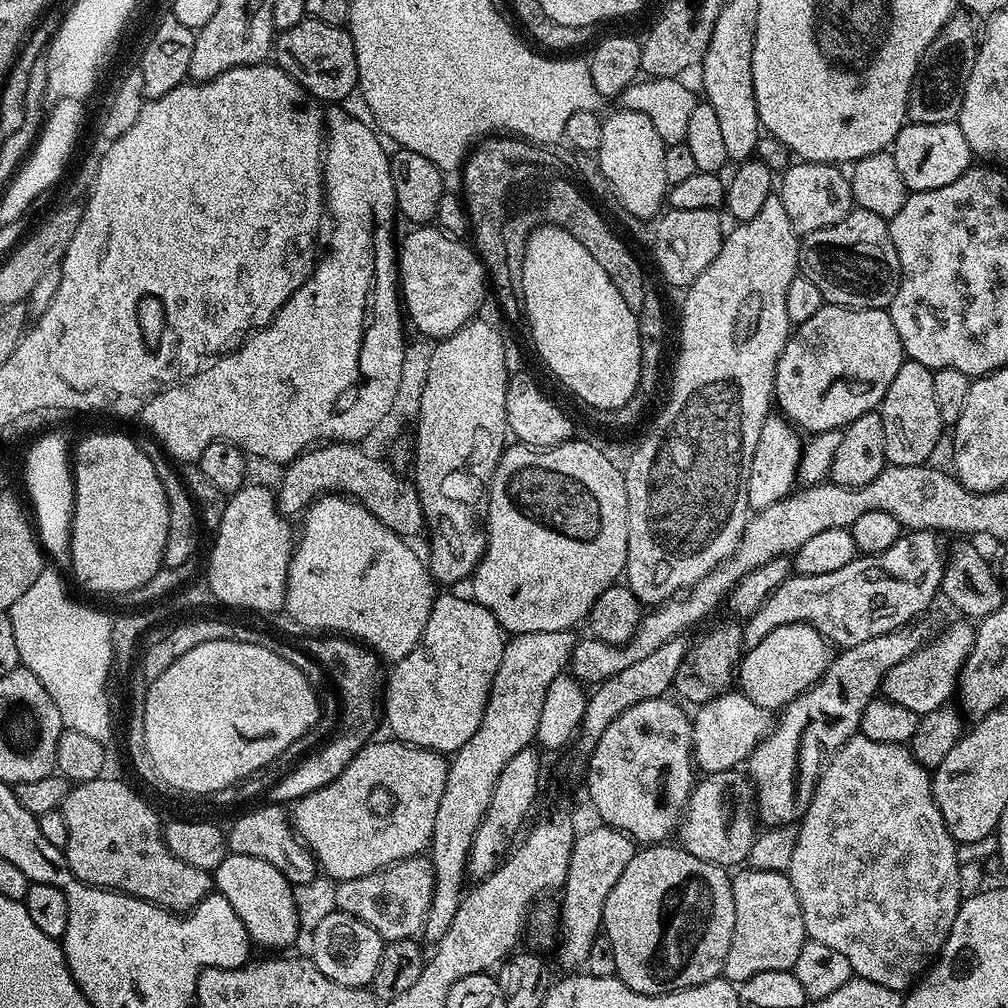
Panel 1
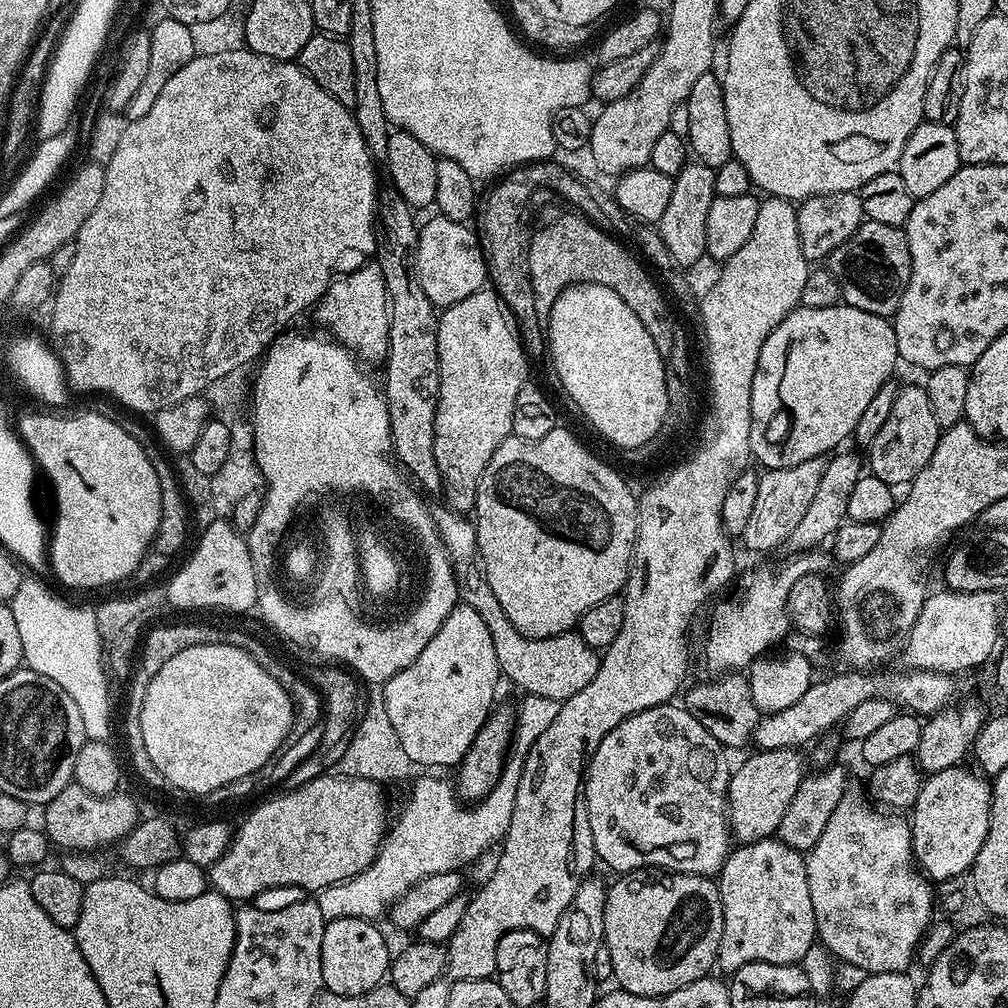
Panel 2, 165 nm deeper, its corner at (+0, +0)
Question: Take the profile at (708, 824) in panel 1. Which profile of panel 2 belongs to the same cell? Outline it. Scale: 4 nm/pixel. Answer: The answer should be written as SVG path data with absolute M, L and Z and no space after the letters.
M795 748L753 753L749 760L742 761L737 768L735 765L728 777L728 818L731 831L740 844L775 837L778 822L782 822L782 814L786 814L806 775L804 760Z

